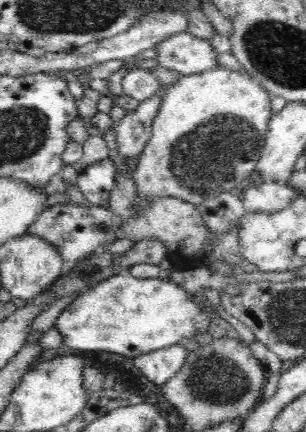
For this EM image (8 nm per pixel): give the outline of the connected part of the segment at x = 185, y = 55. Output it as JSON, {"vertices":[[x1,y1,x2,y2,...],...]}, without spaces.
{"vertices":[[189,31,165,40,165,42,155,46,154,49,157,50,156,58,160,66,183,75,201,74,202,72,209,72,209,70,213,71,213,68,220,66,219,53,207,40,193,36]]}

